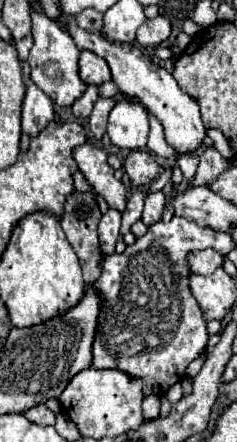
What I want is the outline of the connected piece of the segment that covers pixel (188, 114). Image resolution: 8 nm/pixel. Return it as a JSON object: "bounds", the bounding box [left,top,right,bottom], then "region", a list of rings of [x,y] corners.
{"bounds":[62,16,206,154],"region":[[[62,16],[62,24],[66,24],[70,28],[70,36],[80,50],[92,50],[94,54],[102,56],[108,62],[108,66],[112,70],[112,80],[118,84],[118,88],[124,94],[138,96],[146,104],[146,108],[162,122],[166,140],[170,146],[176,148],[176,152],[180,152],[180,154],[194,152],[202,144],[202,140],[206,136],[206,128],[200,118],[200,106],[192,96],[182,92],[182,88],[178,86],[178,82],[174,80],[174,76],[170,72],[156,66],[148,56],[142,54],[142,50],[138,46],[114,44],[114,42],[108,42],[102,34],[84,32],[84,30],[76,28],[76,22],[70,16]]]}

